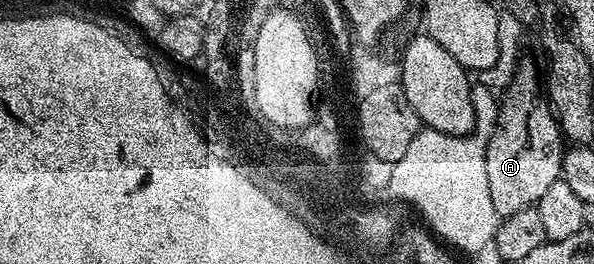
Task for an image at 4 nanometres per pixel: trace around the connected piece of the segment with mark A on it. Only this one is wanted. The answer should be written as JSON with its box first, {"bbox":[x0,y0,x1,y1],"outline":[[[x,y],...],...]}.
{"bbox":[485,62,561,217],"outline":[[[518,62],[508,87],[504,88],[497,122],[493,124],[489,144],[485,147],[487,185],[491,185],[491,205],[495,205],[497,216],[504,217],[519,213],[519,209],[536,207],[543,193],[561,179],[561,143],[561,126],[553,118],[553,111],[543,94],[538,64],[536,67],[533,63]]]}

